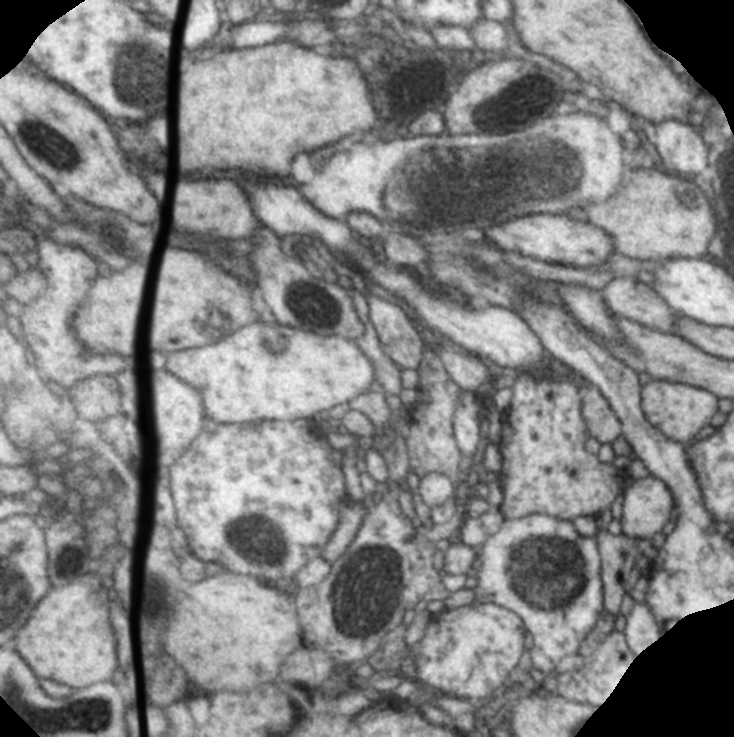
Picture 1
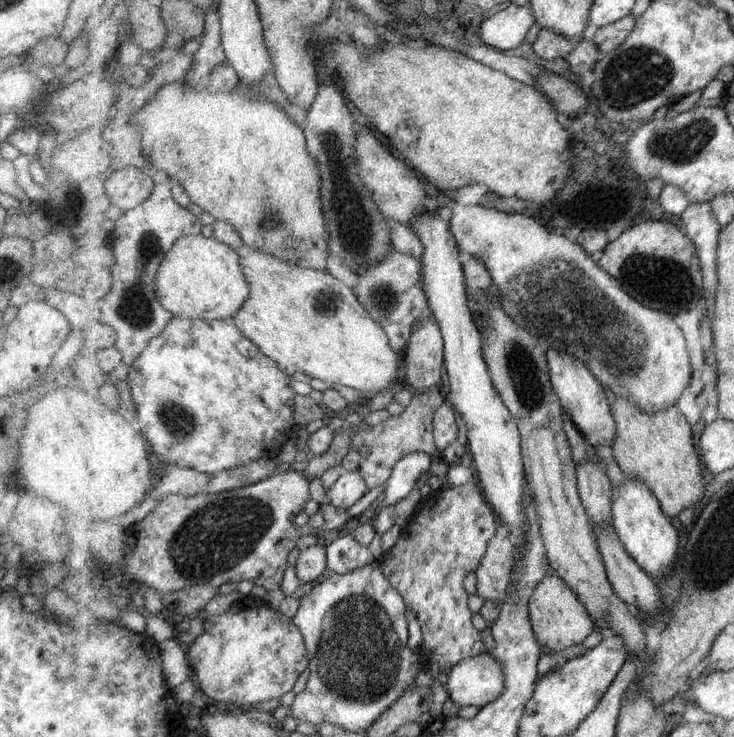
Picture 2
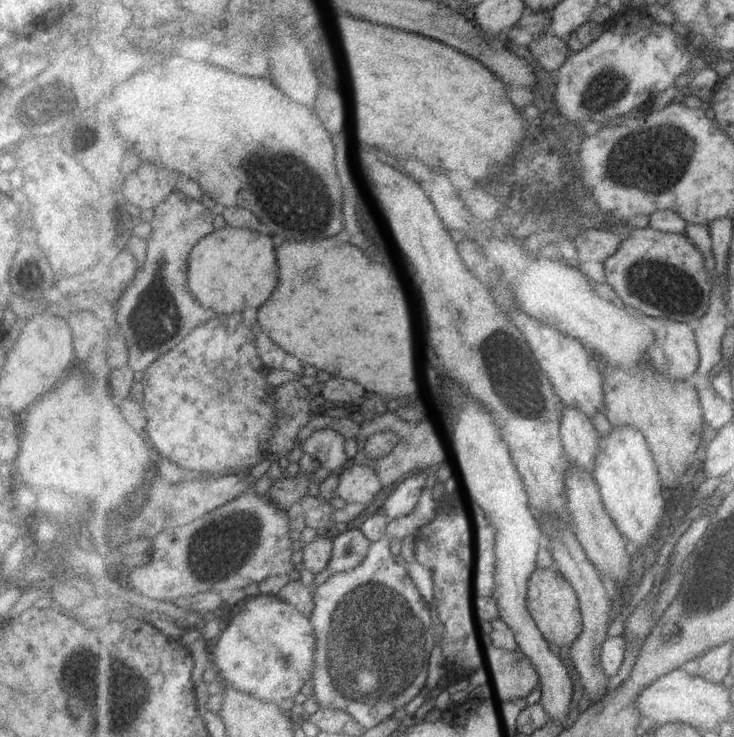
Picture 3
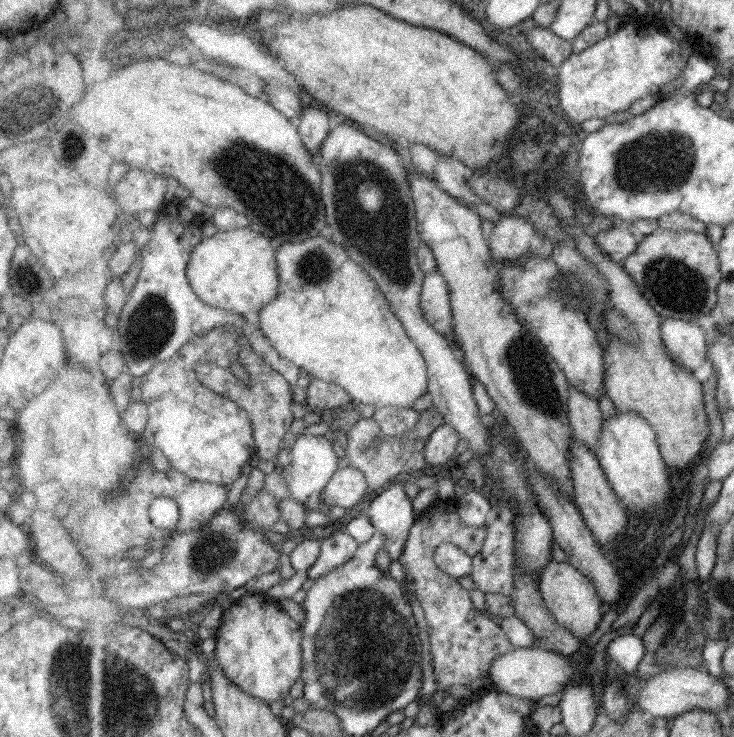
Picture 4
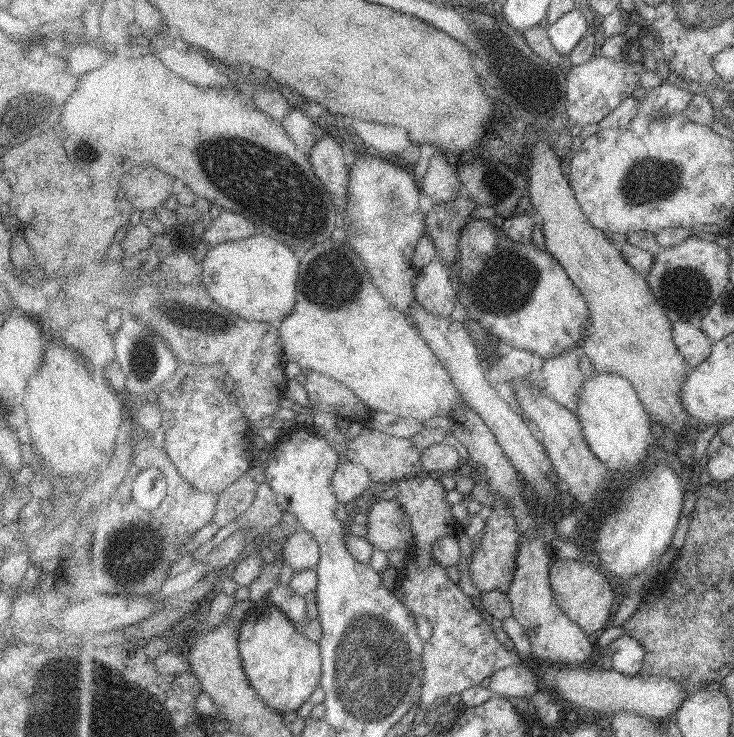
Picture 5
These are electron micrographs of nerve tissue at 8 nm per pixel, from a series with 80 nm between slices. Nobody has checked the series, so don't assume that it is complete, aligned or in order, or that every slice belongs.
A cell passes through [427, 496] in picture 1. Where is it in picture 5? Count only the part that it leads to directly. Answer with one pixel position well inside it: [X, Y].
[352, 478]

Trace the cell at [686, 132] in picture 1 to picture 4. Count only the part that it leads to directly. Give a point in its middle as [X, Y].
[725, 459]

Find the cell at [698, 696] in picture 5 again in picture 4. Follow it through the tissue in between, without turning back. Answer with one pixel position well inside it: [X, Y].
[697, 735]

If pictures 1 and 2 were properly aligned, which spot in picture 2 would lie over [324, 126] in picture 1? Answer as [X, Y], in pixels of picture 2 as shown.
[516, 183]

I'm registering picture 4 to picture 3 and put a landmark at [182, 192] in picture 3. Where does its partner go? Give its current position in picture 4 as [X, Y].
[171, 194]

